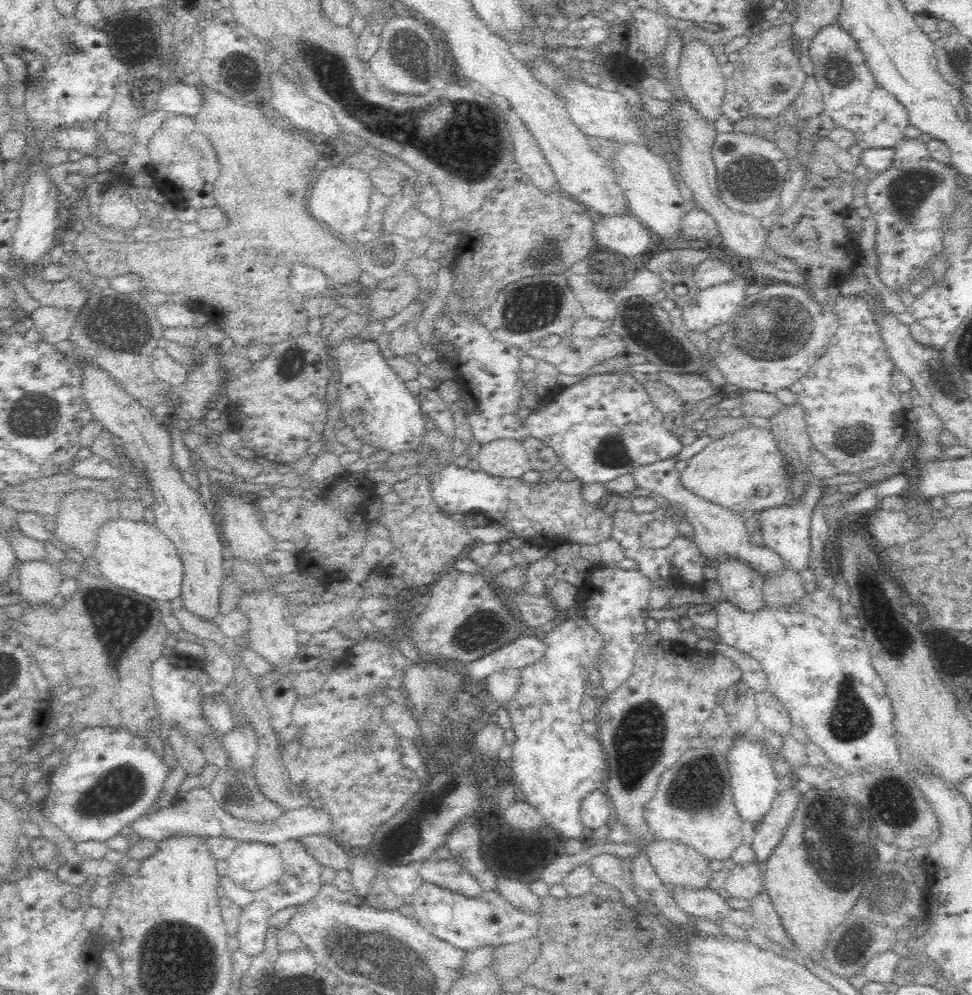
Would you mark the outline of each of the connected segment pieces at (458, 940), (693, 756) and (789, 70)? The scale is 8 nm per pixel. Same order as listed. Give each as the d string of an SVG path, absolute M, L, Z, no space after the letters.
M423 882L410 900L409 913L424 930L465 951L525 940L536 934L539 928L538 918L514 909L498 892L485 893L480 899L466 899L448 889Z
M722 746L691 748L658 784L654 799L645 807L644 818L651 838L679 840L696 849L706 860L725 861L740 846L740 818L732 804L728 758Z
M788 23L748 33L748 43L736 55L729 87L734 87L733 92L746 98L751 116L758 119L782 116L805 88L809 77L802 70L800 57L794 49L794 36L793 26Z

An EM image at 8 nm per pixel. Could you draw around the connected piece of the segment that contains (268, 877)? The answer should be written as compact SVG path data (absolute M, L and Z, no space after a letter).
M258 842L240 844L228 858L228 878L242 888L258 893L260 888L280 880L283 864L279 846Z

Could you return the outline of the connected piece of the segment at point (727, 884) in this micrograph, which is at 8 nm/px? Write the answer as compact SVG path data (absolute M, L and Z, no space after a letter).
M757 863L736 865L719 878L719 885L729 897L749 901L763 887L763 874L759 872Z

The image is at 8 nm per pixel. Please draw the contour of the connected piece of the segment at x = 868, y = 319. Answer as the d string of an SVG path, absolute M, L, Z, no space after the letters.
M839 296L832 304L838 319L836 335L806 376L797 380L790 389L803 407L811 446L817 448L834 466L838 476L846 476L858 474L892 459L898 444L906 435L904 424L908 416L900 403L901 392L890 384L895 364L886 349L877 322L872 319L867 302L856 296Z

